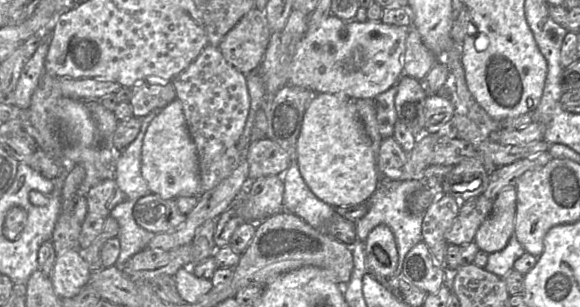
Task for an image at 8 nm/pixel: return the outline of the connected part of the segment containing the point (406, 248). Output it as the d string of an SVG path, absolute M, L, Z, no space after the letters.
M381 176L379 186L367 201L367 213L356 222L357 239L364 244L370 231L380 224L388 226L393 232L398 251L398 262L395 272L390 278L377 278L377 276L369 270L367 273L372 275L378 282L383 284L383 286L393 286L394 291L396 289L397 280L402 277L401 273L405 256L416 244L422 241L422 222L424 216L414 215L407 206L407 197L422 186L425 185L421 177L404 180L389 180L386 177Z

